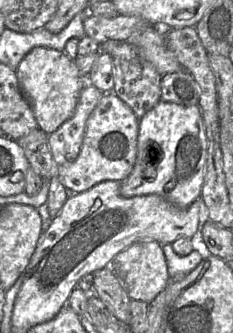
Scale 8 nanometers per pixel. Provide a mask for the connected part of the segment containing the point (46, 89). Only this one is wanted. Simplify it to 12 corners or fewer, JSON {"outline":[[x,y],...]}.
{"outline":[[46,47],[16,68],[38,128],[56,131],[86,84],[73,59]]}

